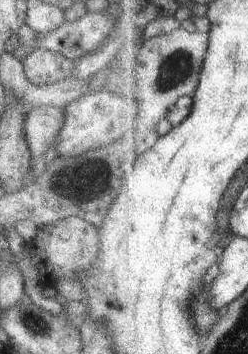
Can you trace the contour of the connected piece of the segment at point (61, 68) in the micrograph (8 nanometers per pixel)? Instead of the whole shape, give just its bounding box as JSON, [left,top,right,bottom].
[24,48,74,84]

